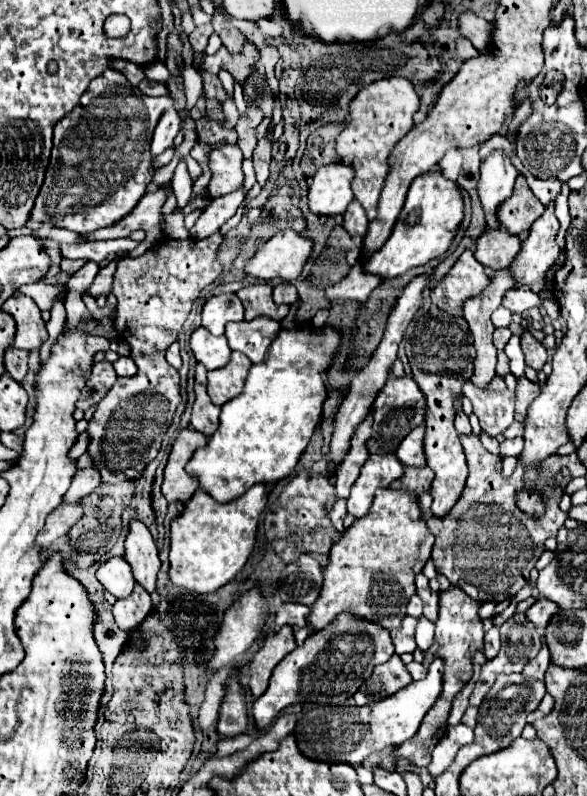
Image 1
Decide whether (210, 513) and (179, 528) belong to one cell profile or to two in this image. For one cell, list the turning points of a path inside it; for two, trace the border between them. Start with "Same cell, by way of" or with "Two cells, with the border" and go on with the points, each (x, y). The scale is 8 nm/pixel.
Same cell, by way of (192, 516)

